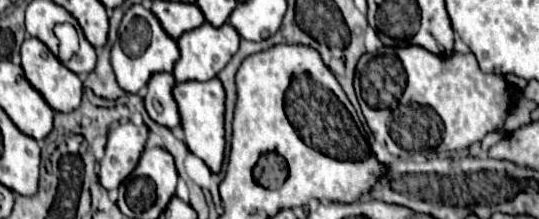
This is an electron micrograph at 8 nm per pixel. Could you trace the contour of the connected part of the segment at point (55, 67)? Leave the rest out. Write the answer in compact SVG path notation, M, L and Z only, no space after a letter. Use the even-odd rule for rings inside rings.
M28 37L22 45L22 69L26 79L30 81L30 85L44 97L44 101L60 113L70 113L74 109L80 107L80 99L82 99L82 81L78 79L76 73L72 73L70 69L66 69L58 57L38 39Z

